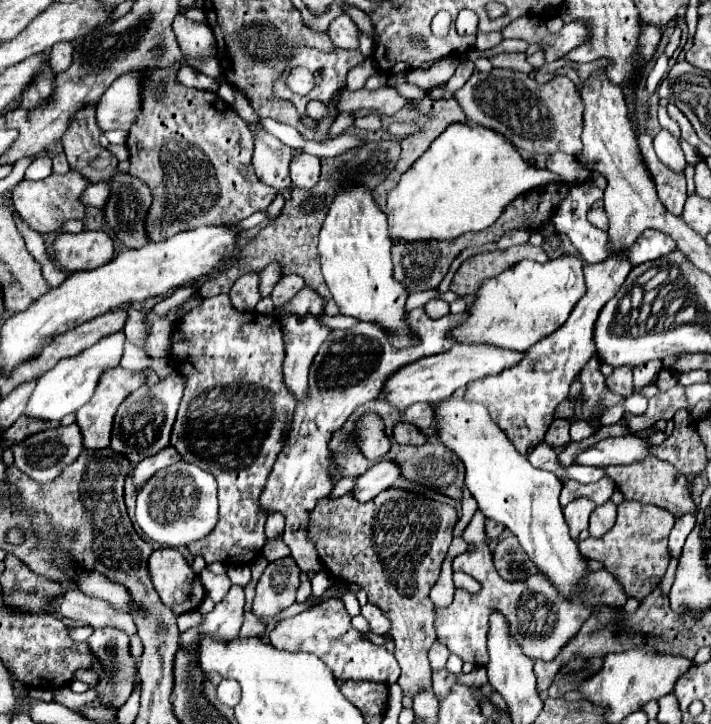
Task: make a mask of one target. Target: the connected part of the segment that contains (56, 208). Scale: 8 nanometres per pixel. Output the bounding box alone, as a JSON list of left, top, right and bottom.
[12,170,88,232]

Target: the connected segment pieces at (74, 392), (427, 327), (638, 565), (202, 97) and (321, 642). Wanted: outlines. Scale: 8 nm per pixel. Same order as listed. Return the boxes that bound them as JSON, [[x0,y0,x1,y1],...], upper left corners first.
[[24,332,126,422],[260,308,468,572],[578,500,674,600],[128,68,276,240],[268,598,400,684]]

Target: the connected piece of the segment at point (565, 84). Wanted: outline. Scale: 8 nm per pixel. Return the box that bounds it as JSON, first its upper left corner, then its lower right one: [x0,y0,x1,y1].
[454,76,584,156]

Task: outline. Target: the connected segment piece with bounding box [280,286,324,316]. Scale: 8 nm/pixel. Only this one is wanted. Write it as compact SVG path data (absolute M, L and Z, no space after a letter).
M304 286L288 304L280 308L280 312L294 312L294 314L320 314L324 308L324 298L318 292L312 292L312 288Z

